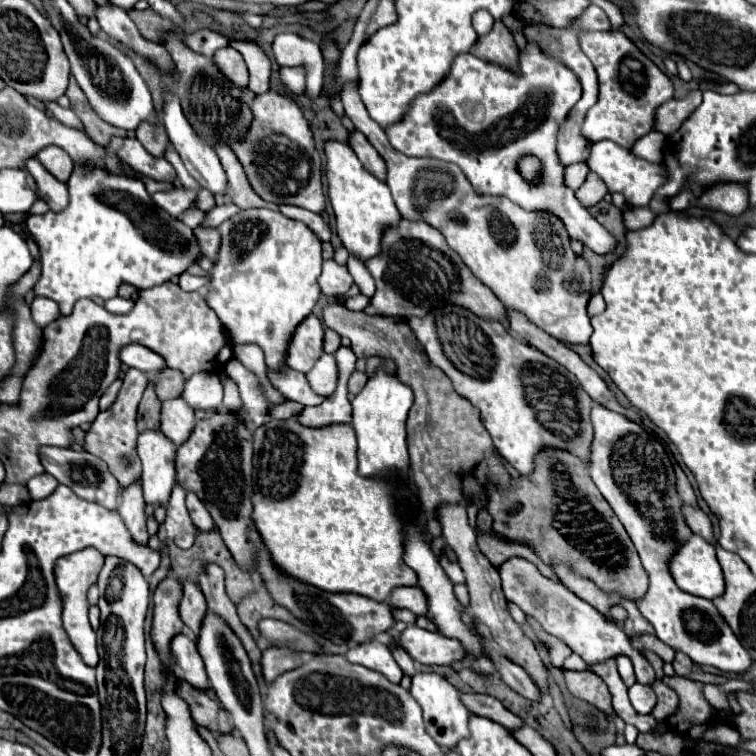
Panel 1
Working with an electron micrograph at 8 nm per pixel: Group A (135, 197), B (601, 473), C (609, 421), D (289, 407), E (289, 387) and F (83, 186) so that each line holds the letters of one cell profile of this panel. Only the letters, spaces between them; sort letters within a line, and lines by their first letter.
A F
B C
D
E

